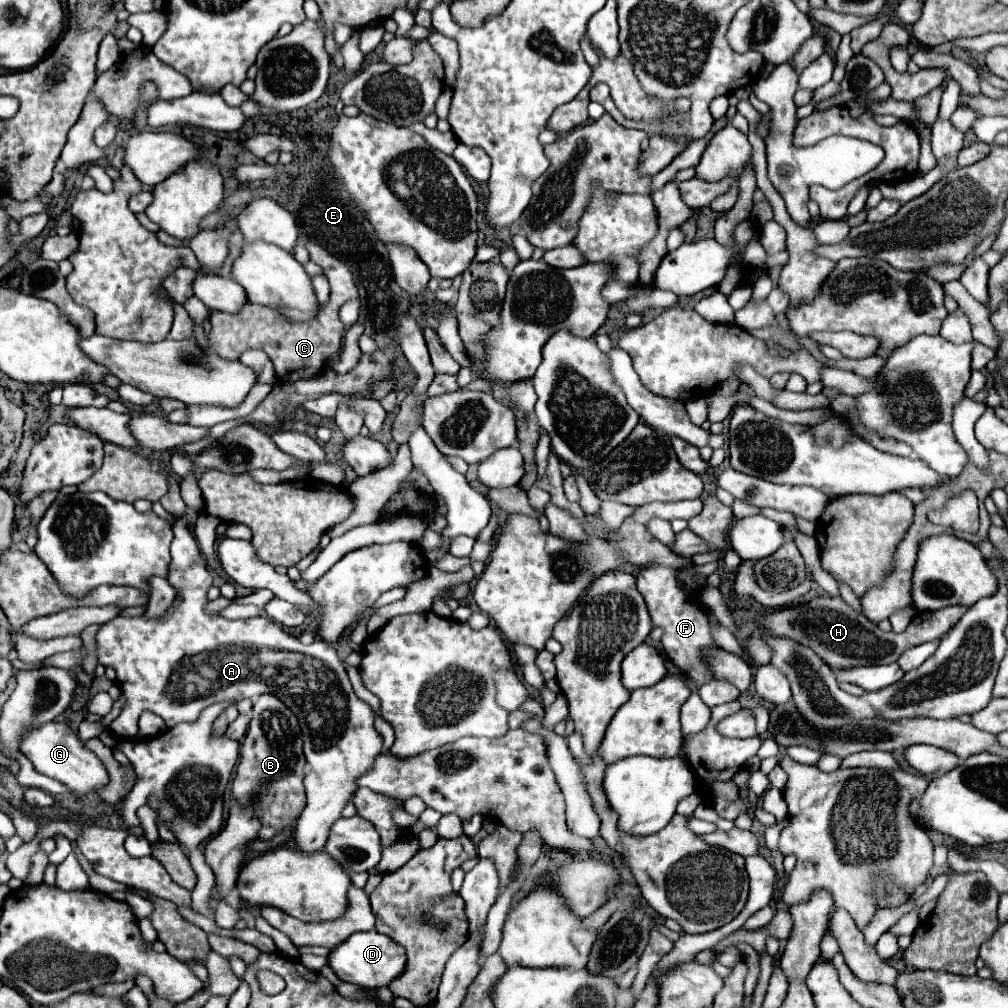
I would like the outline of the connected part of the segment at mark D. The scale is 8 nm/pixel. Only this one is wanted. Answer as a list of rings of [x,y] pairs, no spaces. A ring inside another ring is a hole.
[[[376,930],[356,932],[346,942],[336,946],[336,950],[330,952],[328,966],[344,982],[352,982],[366,990],[376,990],[376,988],[388,986],[392,978],[398,978],[406,970],[406,950],[398,946],[394,940],[390,940],[388,936],[378,934]]]

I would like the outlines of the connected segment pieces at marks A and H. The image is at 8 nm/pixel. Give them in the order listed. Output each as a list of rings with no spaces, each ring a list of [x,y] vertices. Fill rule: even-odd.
[[[172,516],[172,566],[168,582],[182,594],[182,602],[174,610],[170,618],[156,618],[148,620],[144,616],[138,618],[114,618],[112,622],[104,624],[96,636],[98,640],[98,662],[104,666],[110,666],[116,670],[116,684],[128,698],[128,706],[122,710],[122,714],[112,720],[110,732],[116,738],[136,738],[138,734],[138,721],[144,710],[152,710],[160,714],[168,728],[180,724],[180,722],[192,722],[200,716],[200,712],[216,702],[230,700],[238,702],[242,698],[256,698],[260,694],[274,694],[278,696],[298,718],[300,730],[304,736],[304,754],[312,768],[308,768],[308,774],[304,778],[308,804],[304,812],[298,818],[294,840],[298,844],[298,850],[304,854],[314,854],[324,850],[324,844],[328,840],[328,830],[336,818],[340,818],[342,808],[348,800],[352,800],[356,792],[356,778],[372,766],[376,754],[382,752],[382,736],[374,728],[374,712],[370,704],[362,702],[348,680],[348,672],[338,658],[338,652],[334,646],[316,640],[314,644],[302,644],[296,636],[282,630],[280,624],[256,616],[250,620],[228,620],[220,614],[206,614],[204,606],[208,604],[206,592],[212,586],[212,574],[206,570],[206,562],[198,550],[198,542],[194,534],[190,532],[190,524],[180,518]],[[274,654],[274,660],[262,660],[262,656]]]
[[[816,598],[810,604],[798,604],[798,606],[774,610],[772,614],[760,620],[760,626],[764,626],[774,636],[786,636],[812,648],[830,668],[840,670],[848,666],[896,662],[904,650],[940,638],[940,634],[948,632],[962,618],[966,610],[968,608],[964,606],[948,606],[944,610],[936,610],[930,614],[920,612],[918,616],[912,618],[910,626],[902,634],[894,634],[894,632],[882,632],[864,614],[858,614],[856,610],[852,610],[842,598]]]

